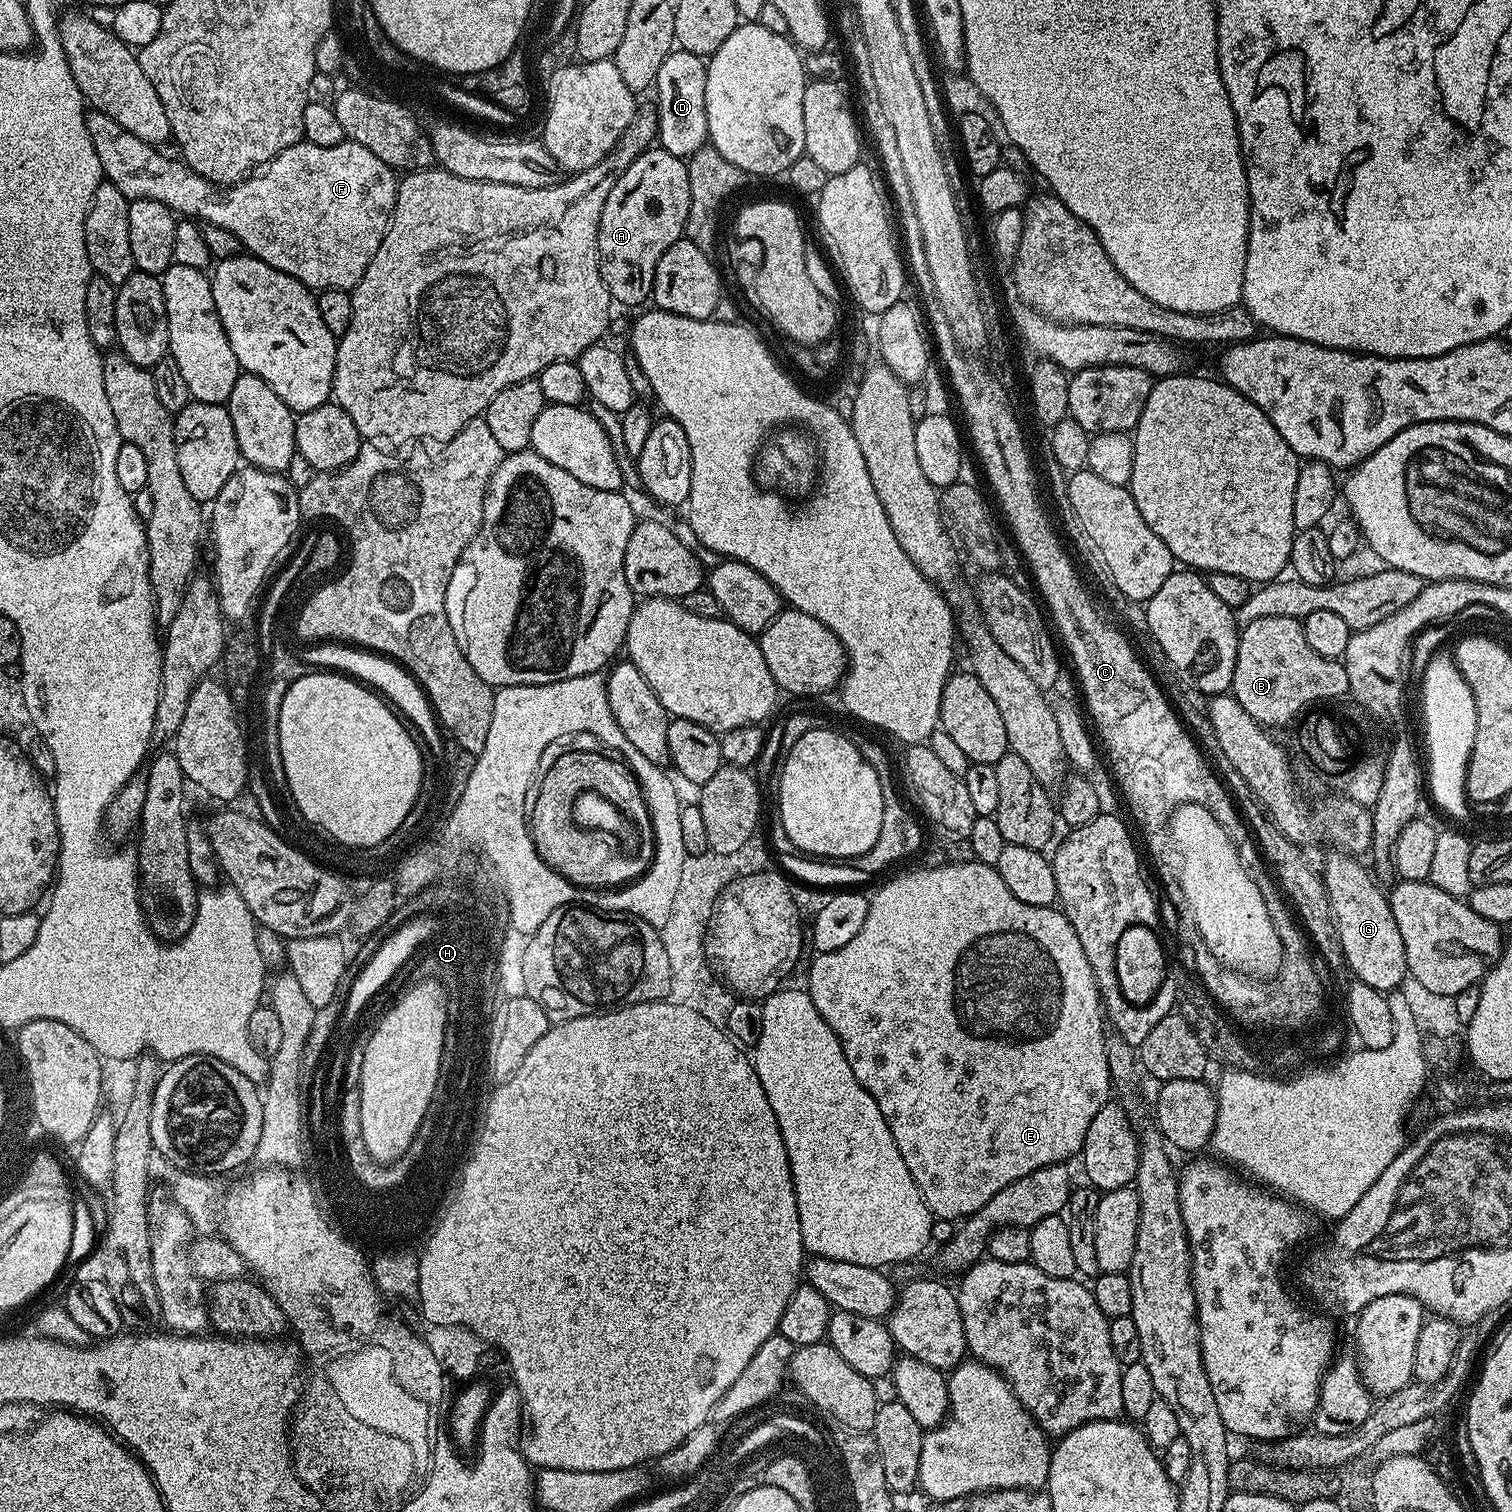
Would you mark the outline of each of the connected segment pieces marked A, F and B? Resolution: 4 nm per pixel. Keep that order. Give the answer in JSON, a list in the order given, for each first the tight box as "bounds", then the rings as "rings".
[{"bounds":[598,146,690,308],"rings":[[[653,146],[614,182],[598,222],[598,258],[602,282],[617,305],[632,308],[652,294],[658,258],[684,236],[690,210],[690,178],[683,159]]]},{"bounds":[84,110,398,292],"rings":[[[92,110],[85,115],[84,121],[90,142],[94,142],[94,154],[98,154],[98,162],[104,171],[104,180],[118,186],[129,202],[150,198],[154,202],[162,202],[181,217],[199,217],[204,224],[222,226],[222,230],[230,230],[230,234],[238,238],[245,253],[257,256],[262,262],[274,266],[274,270],[282,270],[298,278],[316,292],[330,288],[344,291],[355,288],[391,223],[398,183],[395,169],[386,166],[366,146],[349,140],[330,147],[300,141],[282,150],[282,154],[240,183],[221,186],[193,172],[183,159],[171,160],[160,153],[157,145],[134,138],[130,130],[118,126],[118,122],[106,114]]]},{"bounds":[1230,618,1349,729],"rings":[[[1258,618],[1258,622],[1250,622],[1240,628],[1238,658],[1234,662],[1230,692],[1236,697],[1242,710],[1250,714],[1250,718],[1269,729],[1276,728],[1279,724],[1288,724],[1292,719],[1295,721],[1309,706],[1316,706],[1319,700],[1336,700],[1339,696],[1349,695],[1343,663],[1317,654],[1306,642],[1303,623],[1294,618]]]}]

